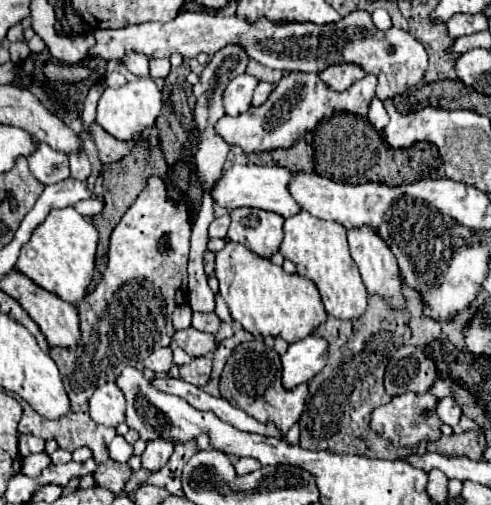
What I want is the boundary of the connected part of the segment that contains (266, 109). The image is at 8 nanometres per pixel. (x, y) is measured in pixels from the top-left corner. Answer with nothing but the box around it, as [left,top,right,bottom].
[216,72,376,154]

